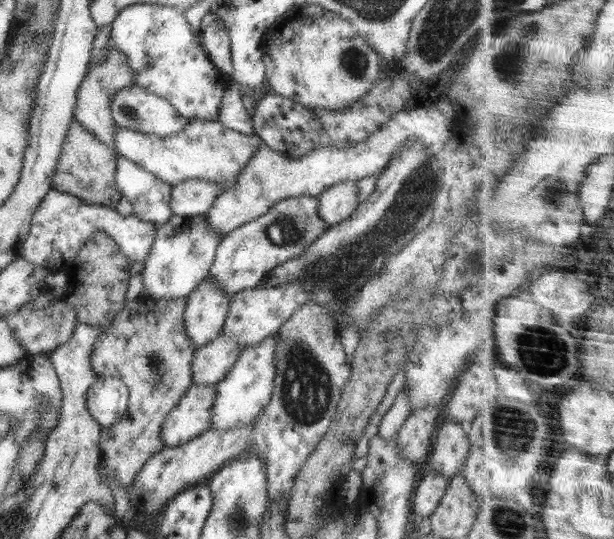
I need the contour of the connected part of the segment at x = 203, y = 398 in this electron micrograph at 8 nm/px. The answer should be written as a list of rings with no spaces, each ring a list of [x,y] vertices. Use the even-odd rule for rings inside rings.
[[[192,384],[167,414],[162,424],[160,439],[165,447],[182,445],[184,442],[199,436],[210,426],[212,406],[217,396],[216,384]]]

